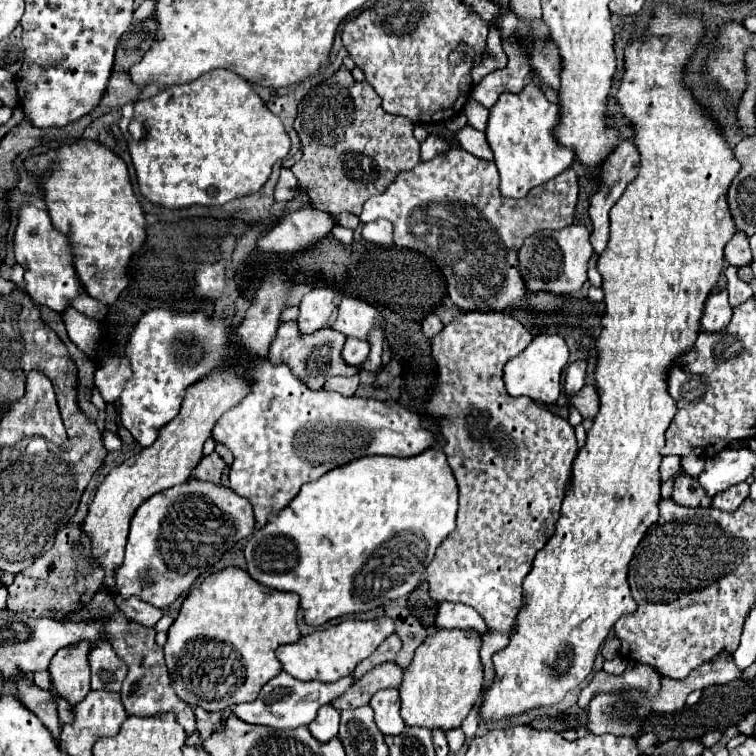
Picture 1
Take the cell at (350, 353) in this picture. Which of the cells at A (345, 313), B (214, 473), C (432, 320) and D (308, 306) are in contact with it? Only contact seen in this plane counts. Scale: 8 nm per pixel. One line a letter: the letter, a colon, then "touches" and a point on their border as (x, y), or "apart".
A: touches (356, 337)
B: apart
C: apart
D: apart

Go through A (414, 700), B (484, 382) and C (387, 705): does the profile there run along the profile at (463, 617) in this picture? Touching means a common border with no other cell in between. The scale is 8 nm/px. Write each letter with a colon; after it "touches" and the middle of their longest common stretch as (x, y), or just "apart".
A: touches (460, 629)
B: touches (474, 609)
C: apart

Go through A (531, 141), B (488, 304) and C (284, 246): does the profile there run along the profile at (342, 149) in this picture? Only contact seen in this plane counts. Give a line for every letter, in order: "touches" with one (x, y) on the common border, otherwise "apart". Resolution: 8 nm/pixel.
A: apart
B: touches (387, 187)
C: touches (322, 211)

